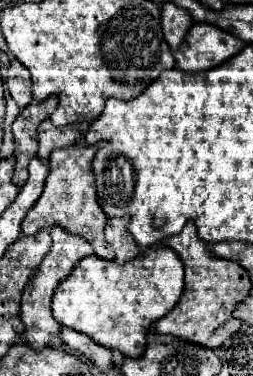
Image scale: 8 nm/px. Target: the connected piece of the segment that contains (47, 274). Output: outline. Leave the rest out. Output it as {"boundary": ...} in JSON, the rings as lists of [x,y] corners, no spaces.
{"boundary":[[[53,226],[51,236],[53,236],[53,246],[51,246],[49,254],[43,258],[43,262],[39,264],[39,268],[35,270],[33,278],[29,280],[29,284],[25,286],[23,296],[21,296],[21,320],[25,324],[25,338],[21,338],[21,340],[25,344],[33,346],[35,350],[51,346],[51,336],[59,332],[59,322],[51,314],[51,296],[53,296],[57,284],[69,276],[71,268],[81,258],[93,254],[91,242],[85,242],[85,238],[77,238],[77,234],[69,234],[63,226]]]}

